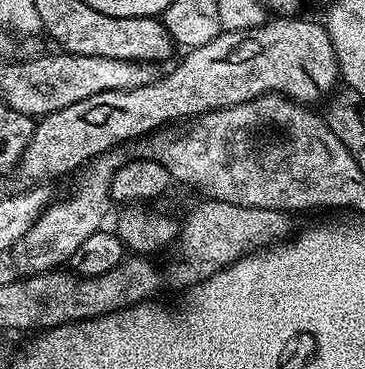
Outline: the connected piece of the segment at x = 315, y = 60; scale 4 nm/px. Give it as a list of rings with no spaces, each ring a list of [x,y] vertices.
[[[272,17],[264,26],[249,31],[221,31],[214,41],[191,48],[185,54],[188,56],[165,79],[164,76],[158,77],[155,82],[133,91],[94,93],[94,97],[86,97],[86,101],[74,101],[74,105],[66,105],[66,109],[43,116],[36,123],[36,131],[20,158],[18,175],[25,179],[25,184],[44,185],[52,181],[48,179],[60,179],[71,171],[79,172],[85,165],[107,156],[111,152],[108,150],[119,143],[128,143],[139,135],[148,137],[159,132],[163,123],[172,123],[175,119],[192,121],[207,111],[242,105],[242,101],[250,101],[259,95],[285,95],[295,103],[323,104],[337,90],[340,67],[336,64],[334,45],[328,36],[327,26],[323,22],[315,23],[312,19],[300,18]]]

